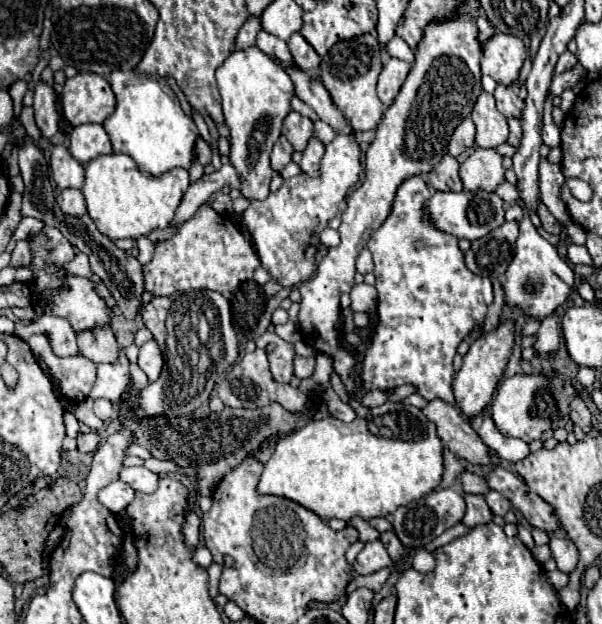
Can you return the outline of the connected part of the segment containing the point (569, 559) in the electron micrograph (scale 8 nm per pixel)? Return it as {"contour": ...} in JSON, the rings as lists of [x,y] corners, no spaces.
{"contour":[[[552,537],[550,539],[550,549],[552,549],[552,557],[558,565],[560,571],[564,573],[572,573],[576,569],[578,563],[578,549],[570,539],[562,539],[562,537]]]}

